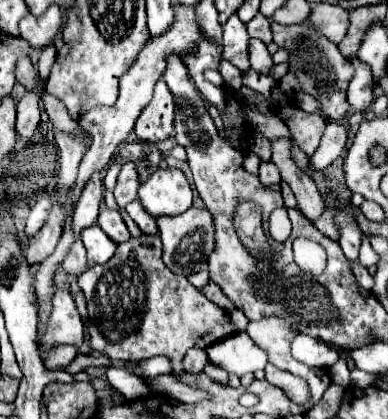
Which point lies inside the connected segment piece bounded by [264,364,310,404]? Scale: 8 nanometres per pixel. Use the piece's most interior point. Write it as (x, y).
(296, 388)

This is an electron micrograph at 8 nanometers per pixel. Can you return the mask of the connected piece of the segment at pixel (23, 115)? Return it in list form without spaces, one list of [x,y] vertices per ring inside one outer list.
[[[26,92],[16,106],[16,132],[30,138],[40,124],[40,98],[36,92]]]

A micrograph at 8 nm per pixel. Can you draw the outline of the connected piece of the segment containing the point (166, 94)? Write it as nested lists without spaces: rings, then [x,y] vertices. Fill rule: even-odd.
[[[158,80],[154,86],[152,102],[142,110],[134,124],[138,140],[160,142],[172,136],[174,132],[174,98],[164,80]]]

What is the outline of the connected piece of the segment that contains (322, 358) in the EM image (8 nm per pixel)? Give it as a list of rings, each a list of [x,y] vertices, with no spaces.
[[[304,334],[294,338],[292,356],[296,360],[308,364],[308,366],[320,366],[320,368],[332,368],[338,360],[336,348],[332,348],[332,346],[320,342],[320,340],[308,338]]]

